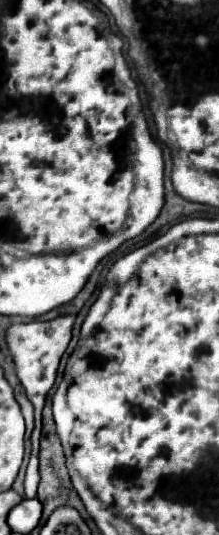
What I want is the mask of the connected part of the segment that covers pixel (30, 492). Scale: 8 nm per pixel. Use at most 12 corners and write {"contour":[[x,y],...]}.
{"contour":[[33,443],[25,473],[25,495],[35,497],[39,485],[39,455]]}

